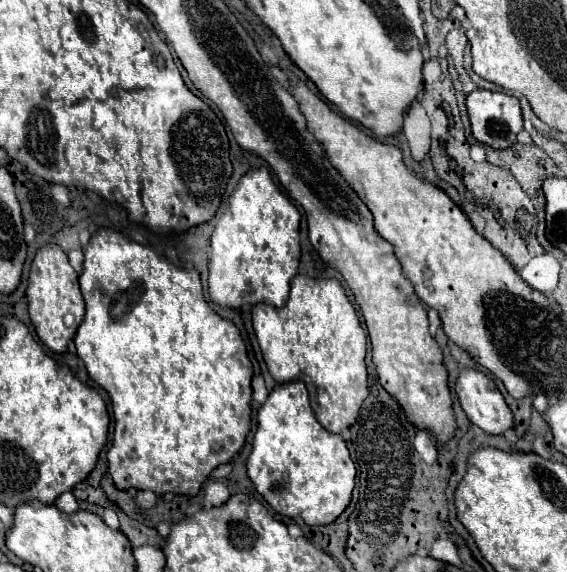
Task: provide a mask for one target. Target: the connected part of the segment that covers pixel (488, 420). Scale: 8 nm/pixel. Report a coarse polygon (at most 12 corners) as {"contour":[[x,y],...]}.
{"contour":[[478,370],[456,382],[462,410],[486,434],[514,428],[496,384]]}

